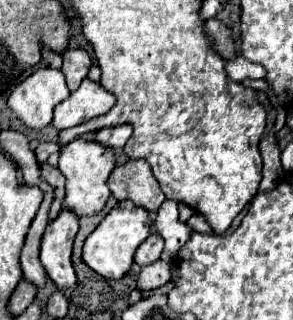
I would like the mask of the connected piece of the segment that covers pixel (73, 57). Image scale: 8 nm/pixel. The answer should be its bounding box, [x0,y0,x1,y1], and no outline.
[62,47,92,91]

